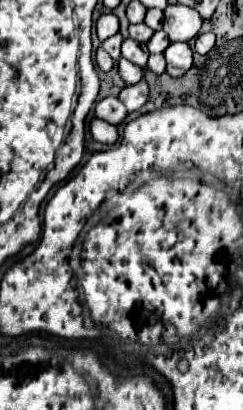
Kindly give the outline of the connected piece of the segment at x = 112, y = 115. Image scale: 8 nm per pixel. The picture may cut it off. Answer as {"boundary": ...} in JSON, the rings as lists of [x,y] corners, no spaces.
{"boundary":[[[107,96],[95,104],[95,116],[117,126],[127,118],[127,110],[123,102],[119,102],[115,96]]]}

